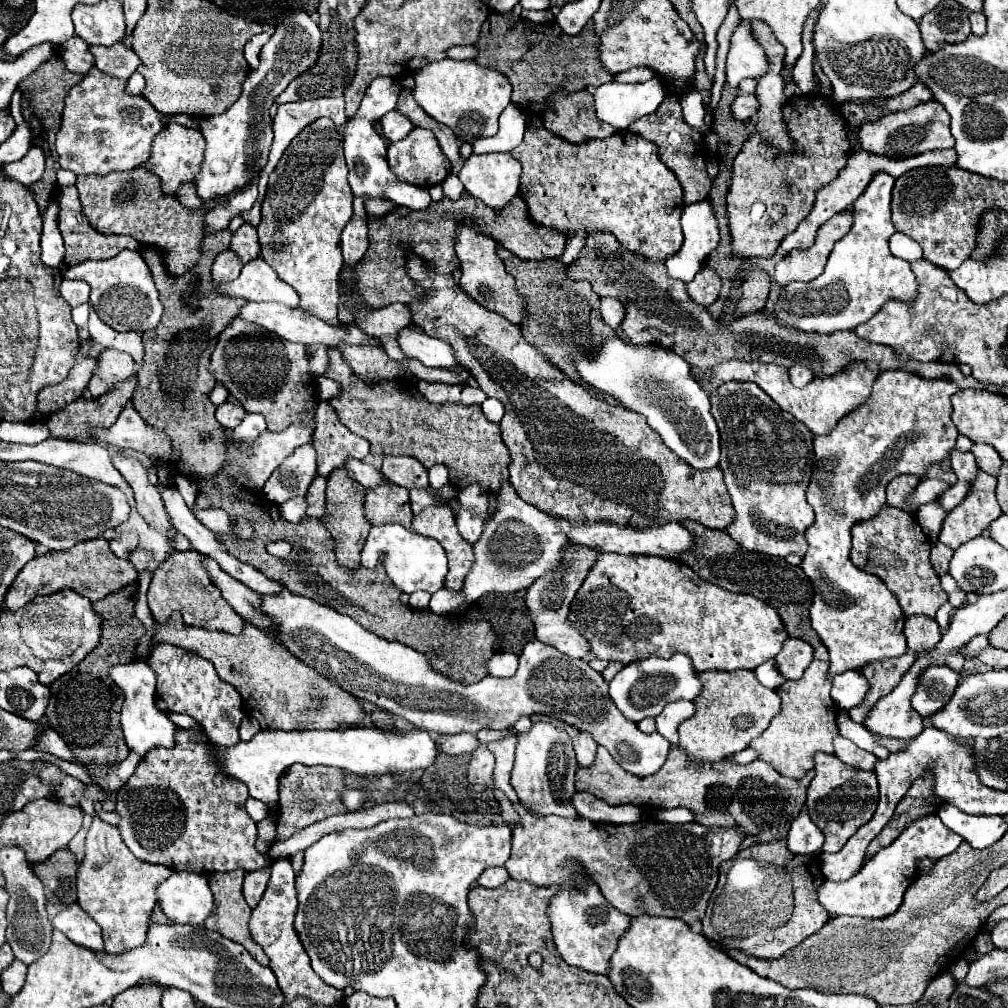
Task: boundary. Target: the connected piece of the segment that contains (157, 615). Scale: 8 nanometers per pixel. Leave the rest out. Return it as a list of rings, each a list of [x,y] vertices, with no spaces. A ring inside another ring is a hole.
[[[195,550],[189,552],[173,552],[167,560],[163,560],[157,570],[153,572],[151,586],[149,586],[149,608],[155,622],[165,624],[169,622],[173,612],[183,616],[185,626],[199,626],[229,634],[241,634],[245,622],[243,618],[231,608],[231,604],[221,596],[217,586],[211,582],[203,556]]]

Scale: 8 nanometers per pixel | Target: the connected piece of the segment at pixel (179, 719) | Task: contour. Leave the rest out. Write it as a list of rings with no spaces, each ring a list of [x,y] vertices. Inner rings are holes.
[[[165,710],[165,714],[169,714],[169,720],[177,726],[177,728],[193,728],[193,726],[199,726],[199,722],[187,714],[177,714],[177,712],[169,712]]]

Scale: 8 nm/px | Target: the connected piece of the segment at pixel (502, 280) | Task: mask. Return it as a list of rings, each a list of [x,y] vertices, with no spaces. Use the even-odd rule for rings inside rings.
[[[465,222],[459,224],[459,236],[455,242],[457,258],[461,260],[461,280],[459,288],[477,304],[485,306],[487,310],[505,316],[511,324],[521,324],[525,318],[525,306],[527,300],[517,294],[515,280],[505,272],[505,266],[501,258],[497,256],[497,242],[493,242],[489,236],[475,234],[473,224]]]

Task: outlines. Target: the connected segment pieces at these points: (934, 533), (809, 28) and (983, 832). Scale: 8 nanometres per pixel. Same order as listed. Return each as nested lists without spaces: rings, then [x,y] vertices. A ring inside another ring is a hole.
[[[935,500],[935,502],[929,502],[929,504],[923,504],[923,506],[917,510],[917,522],[919,522],[921,530],[923,530],[931,540],[937,540],[945,516],[947,516],[947,510],[943,510],[943,506],[939,506],[937,500]]]
[[[819,8],[813,10],[813,14],[809,14],[809,20],[805,20],[805,30],[802,33],[803,52],[792,70],[793,78],[802,94],[812,93],[813,90],[816,90],[815,86],[817,85],[813,72],[815,48],[811,43],[817,14],[819,14]]]
[[[943,804],[937,816],[941,816],[941,822],[945,822],[949,830],[959,834],[977,850],[993,846],[1007,832],[1007,822],[1003,816],[973,816],[951,804]]]

